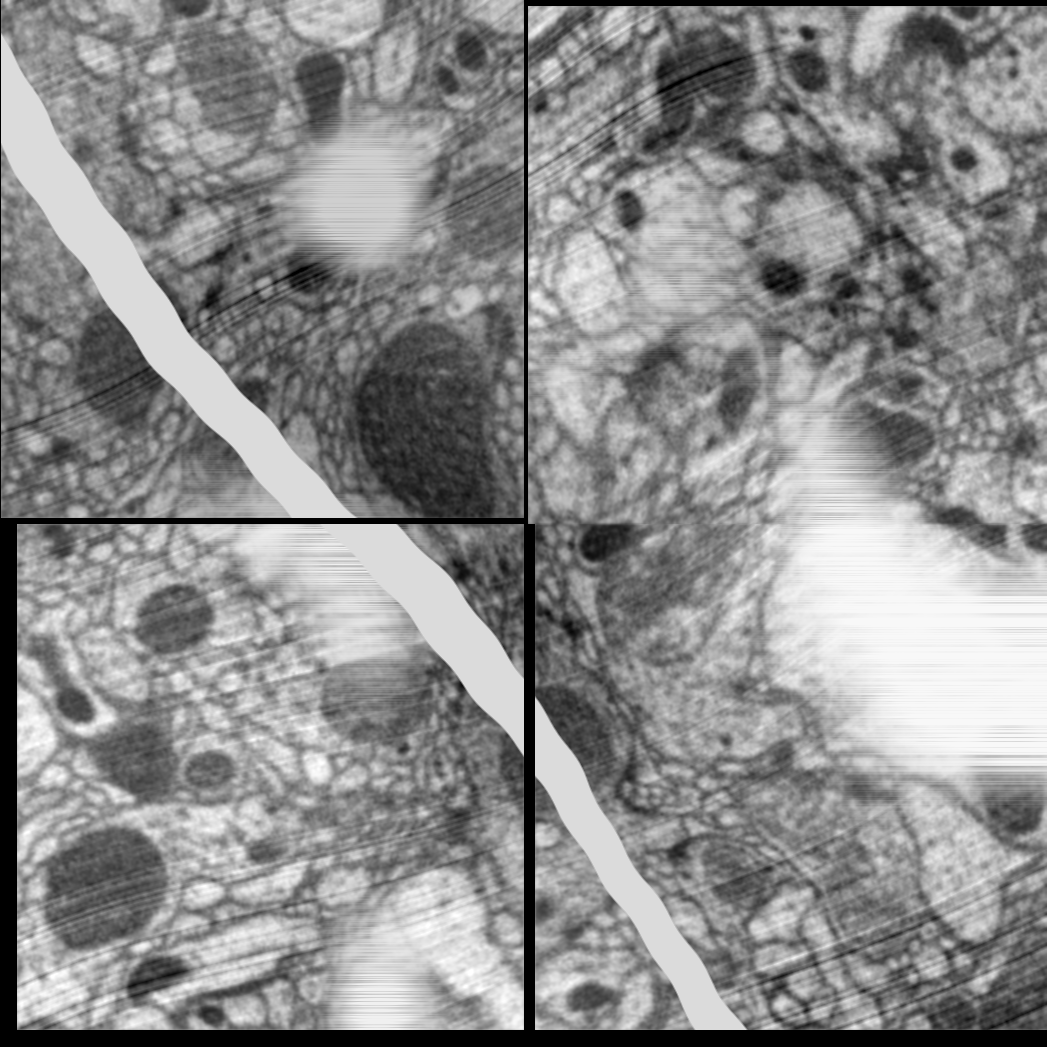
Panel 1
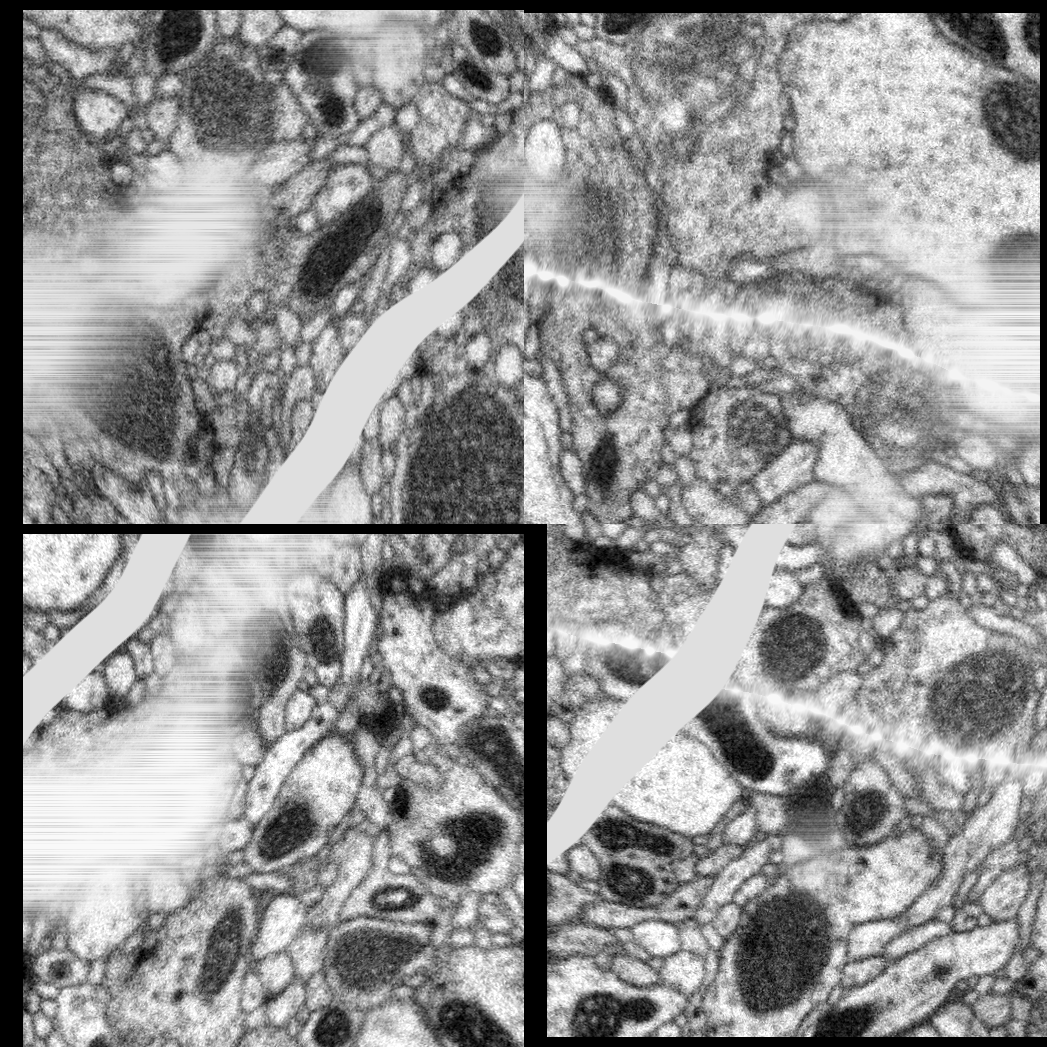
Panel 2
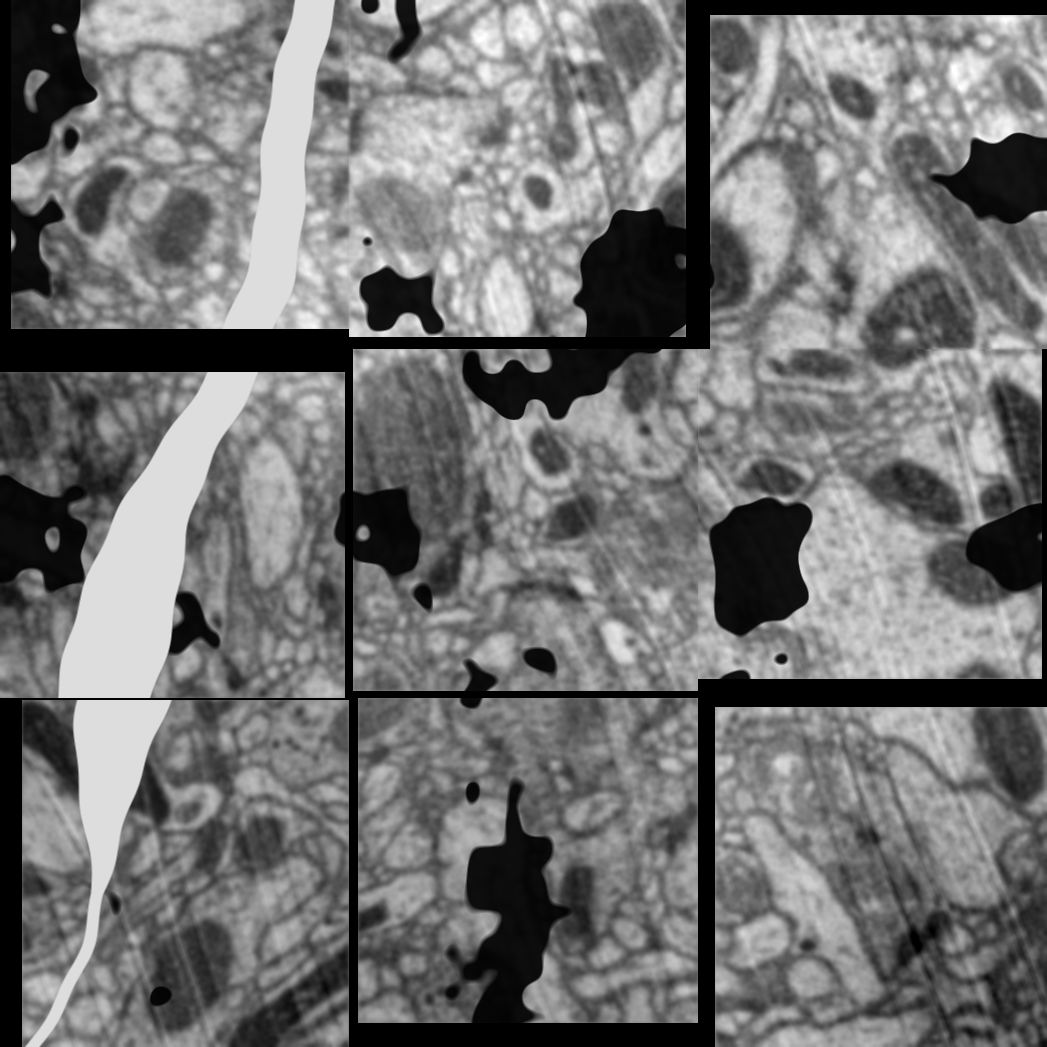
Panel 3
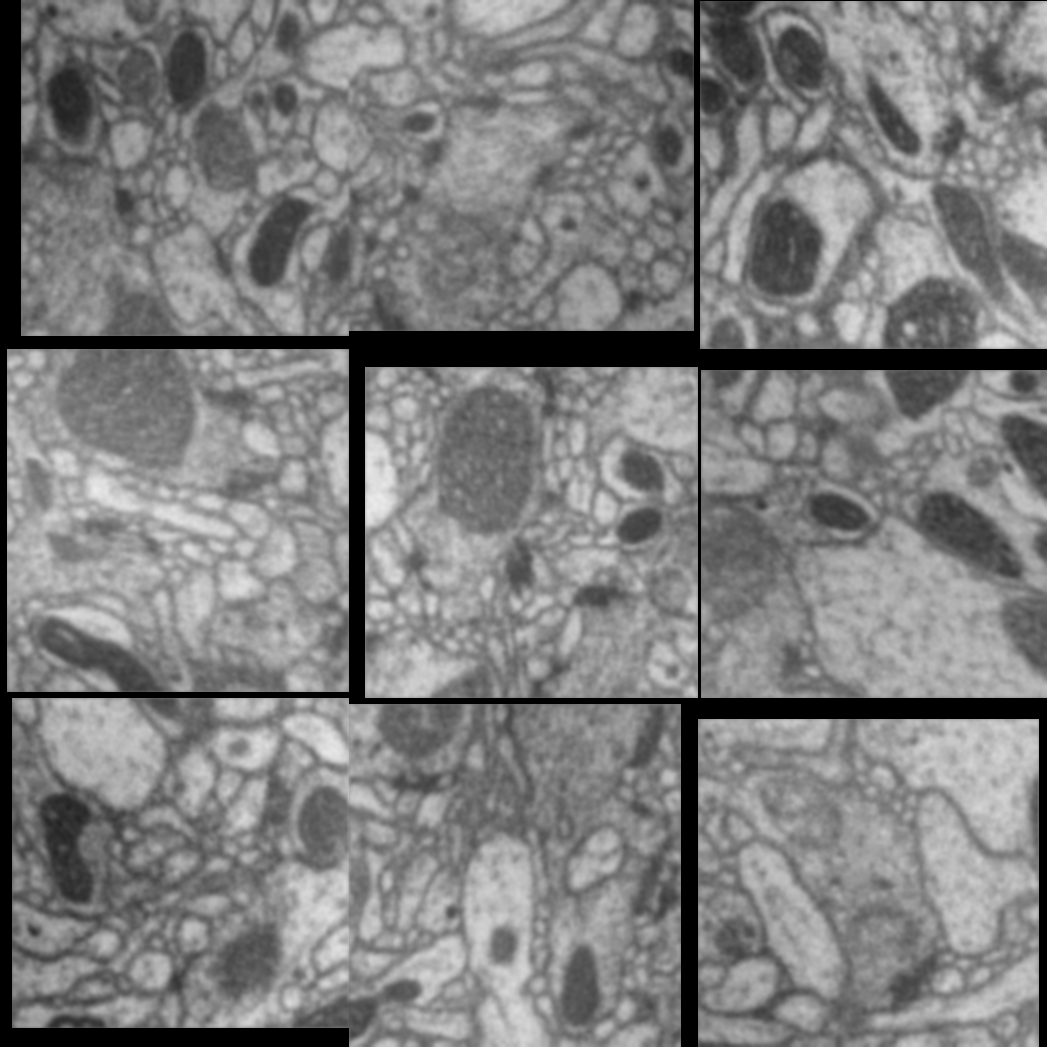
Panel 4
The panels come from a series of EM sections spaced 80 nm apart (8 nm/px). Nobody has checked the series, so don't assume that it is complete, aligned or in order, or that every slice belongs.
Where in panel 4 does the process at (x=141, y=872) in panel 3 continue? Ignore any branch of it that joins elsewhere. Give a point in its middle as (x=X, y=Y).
(x=196, y=774)

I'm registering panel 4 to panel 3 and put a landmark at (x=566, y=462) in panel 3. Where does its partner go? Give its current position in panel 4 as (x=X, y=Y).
(x=650, y=473)

